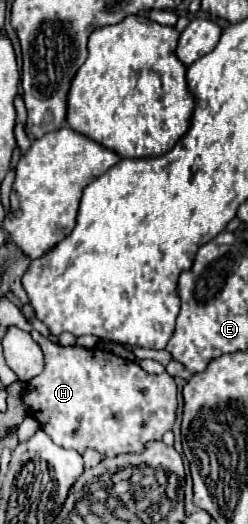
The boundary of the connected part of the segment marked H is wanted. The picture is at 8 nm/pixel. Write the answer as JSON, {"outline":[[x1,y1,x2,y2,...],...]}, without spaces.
{"outline":[[37,330,31,334,45,354,45,370,27,382,25,402,55,444,81,454,85,448,95,448,103,456,117,456,123,452,141,452,145,442,161,440,161,436,171,430,177,410,177,386,167,372,153,376,141,370,137,362,123,360,111,352,53,344]]}

